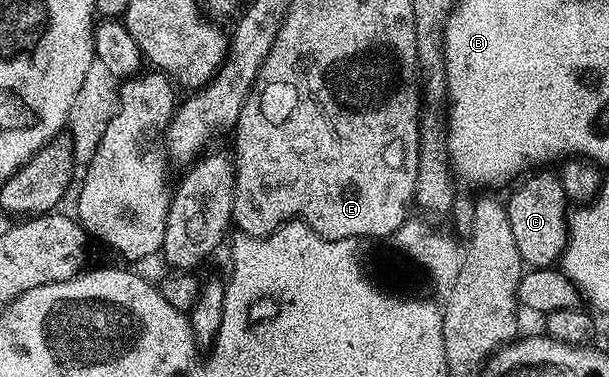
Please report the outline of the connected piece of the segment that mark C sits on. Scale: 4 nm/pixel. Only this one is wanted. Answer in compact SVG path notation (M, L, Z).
M537 170L526 175L521 182L510 194L509 200L504 201L515 237L515 246L519 246L521 259L529 268L556 265L569 245L569 218L561 177L553 170Z

